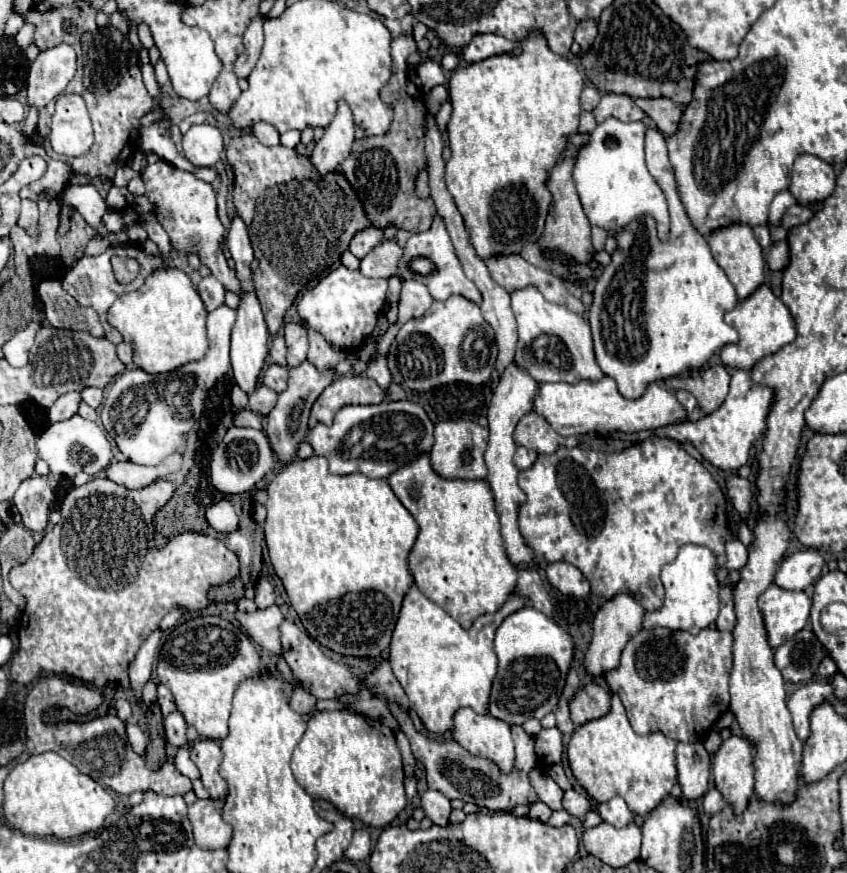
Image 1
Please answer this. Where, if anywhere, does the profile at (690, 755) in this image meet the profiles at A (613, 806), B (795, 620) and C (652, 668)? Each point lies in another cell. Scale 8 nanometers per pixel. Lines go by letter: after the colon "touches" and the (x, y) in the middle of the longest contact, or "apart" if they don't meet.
A: apart
B: apart
C: touches (689, 741)

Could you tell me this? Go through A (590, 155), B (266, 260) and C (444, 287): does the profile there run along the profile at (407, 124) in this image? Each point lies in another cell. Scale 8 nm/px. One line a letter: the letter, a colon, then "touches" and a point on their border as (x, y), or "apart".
A: apart
B: touches (357, 196)
C: touches (429, 226)

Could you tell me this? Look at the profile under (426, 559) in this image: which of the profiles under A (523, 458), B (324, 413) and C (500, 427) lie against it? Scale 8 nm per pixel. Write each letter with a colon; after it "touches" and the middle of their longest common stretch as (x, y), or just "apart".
A: apart
B: apart
C: touches (500, 524)

